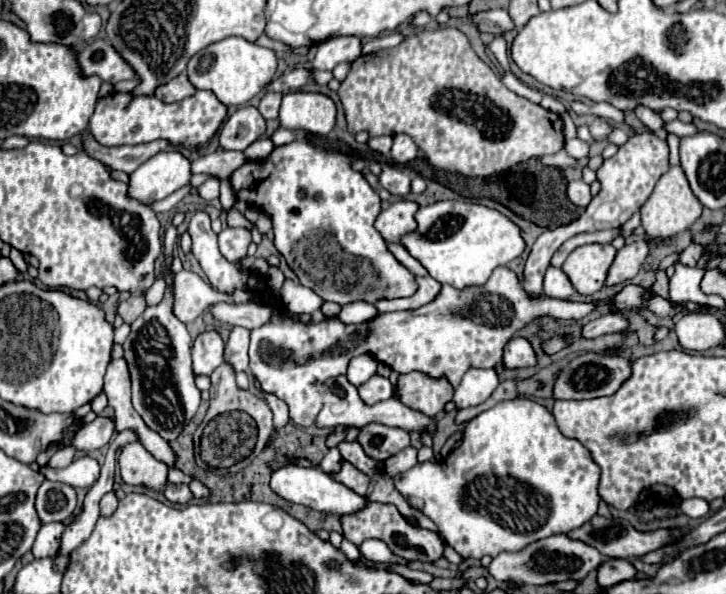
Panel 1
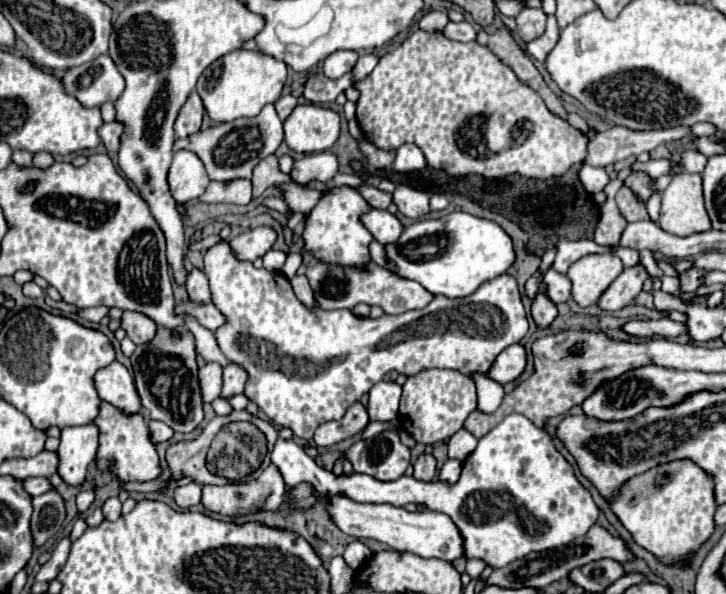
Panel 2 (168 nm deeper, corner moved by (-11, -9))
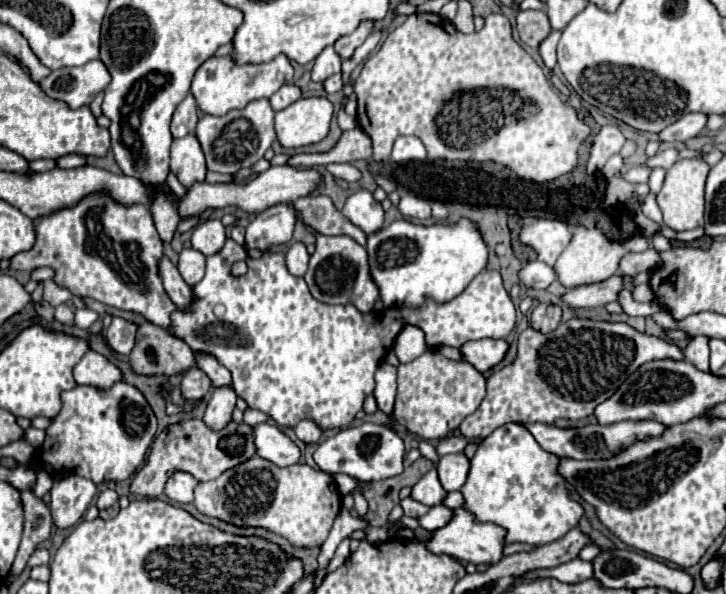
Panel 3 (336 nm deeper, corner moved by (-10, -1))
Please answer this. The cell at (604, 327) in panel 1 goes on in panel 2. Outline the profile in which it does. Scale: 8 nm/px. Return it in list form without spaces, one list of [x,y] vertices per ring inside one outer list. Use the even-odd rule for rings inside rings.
[[[628,320],[622,330],[630,336],[652,338],[652,336],[678,336],[686,334],[686,326],[674,320]]]

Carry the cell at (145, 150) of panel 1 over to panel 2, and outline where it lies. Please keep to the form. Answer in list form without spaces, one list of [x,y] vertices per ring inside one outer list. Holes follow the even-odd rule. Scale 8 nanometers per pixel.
[[[268,104],[262,108],[262,112],[254,118],[238,118],[234,122],[218,124],[216,128],[200,130],[198,134],[180,138],[174,142],[174,152],[178,150],[190,150],[198,154],[198,158],[204,162],[210,180],[234,180],[234,178],[252,178],[254,166],[276,152],[276,148],[284,140],[282,122],[274,110],[274,104]],[[226,140],[226,148],[222,146]]]

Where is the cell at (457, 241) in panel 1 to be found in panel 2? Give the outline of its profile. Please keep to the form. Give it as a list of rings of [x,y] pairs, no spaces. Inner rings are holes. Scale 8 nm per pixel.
[[[452,212],[438,220],[418,220],[408,226],[396,244],[386,246],[386,254],[398,266],[398,276],[420,282],[432,294],[464,298],[480,284],[504,274],[514,262],[514,242],[508,232],[486,218],[468,212]]]

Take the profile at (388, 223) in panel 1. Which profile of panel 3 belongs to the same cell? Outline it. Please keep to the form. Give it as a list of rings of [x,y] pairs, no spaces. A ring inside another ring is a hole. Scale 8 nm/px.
[[[357,190],[343,206],[343,214],[365,234],[373,234],[383,226],[383,208],[369,190]]]

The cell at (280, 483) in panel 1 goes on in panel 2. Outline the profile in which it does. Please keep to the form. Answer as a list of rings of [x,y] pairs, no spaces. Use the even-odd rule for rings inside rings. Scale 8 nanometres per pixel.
[[[328,496],[324,506],[334,524],[348,536],[374,538],[396,550],[412,552],[420,558],[438,558],[452,562],[464,554],[462,536],[446,514],[430,510],[408,512],[406,508],[396,508],[392,504],[356,504],[354,500],[348,500],[348,496]]]

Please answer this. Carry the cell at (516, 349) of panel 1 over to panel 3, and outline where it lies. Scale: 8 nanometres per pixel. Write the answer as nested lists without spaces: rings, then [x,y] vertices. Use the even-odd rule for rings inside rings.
[[[491,338],[469,340],[467,344],[463,344],[459,348],[461,358],[465,362],[469,362],[471,366],[475,366],[479,372],[487,372],[497,362],[501,362],[505,352],[507,352],[507,342],[505,340],[491,340]]]

